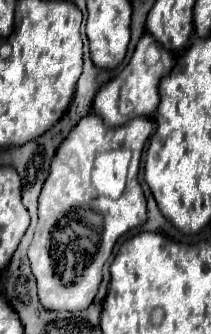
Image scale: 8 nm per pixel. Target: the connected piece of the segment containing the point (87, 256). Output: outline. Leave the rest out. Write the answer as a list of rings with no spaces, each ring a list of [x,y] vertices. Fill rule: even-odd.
[[[88,114],[56,150],[38,198],[38,226],[28,250],[32,274],[38,284],[38,296],[44,308],[68,312],[86,310],[98,292],[102,282],[102,266],[112,254],[116,240],[124,232],[146,222],[148,208],[138,182],[138,168],[142,150],[152,132],[154,124],[148,118],[134,118],[120,128],[108,128],[100,116]],[[118,146],[132,150],[132,162],[124,194],[112,200],[94,190],[90,172],[98,152]]]

